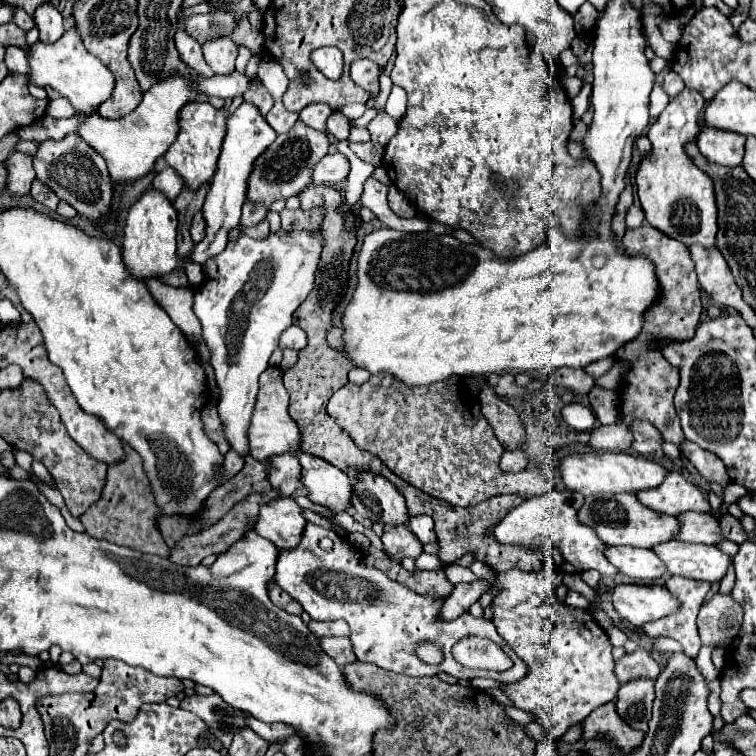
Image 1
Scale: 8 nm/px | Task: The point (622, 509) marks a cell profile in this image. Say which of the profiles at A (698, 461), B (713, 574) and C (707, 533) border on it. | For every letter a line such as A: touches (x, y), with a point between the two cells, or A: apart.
A: apart
B: touches (663, 542)
C: touches (677, 527)

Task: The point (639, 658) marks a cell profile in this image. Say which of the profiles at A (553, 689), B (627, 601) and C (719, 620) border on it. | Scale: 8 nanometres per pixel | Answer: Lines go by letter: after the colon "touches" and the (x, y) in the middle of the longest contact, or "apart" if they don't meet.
A: touches (614, 673)
B: apart
C: apart

